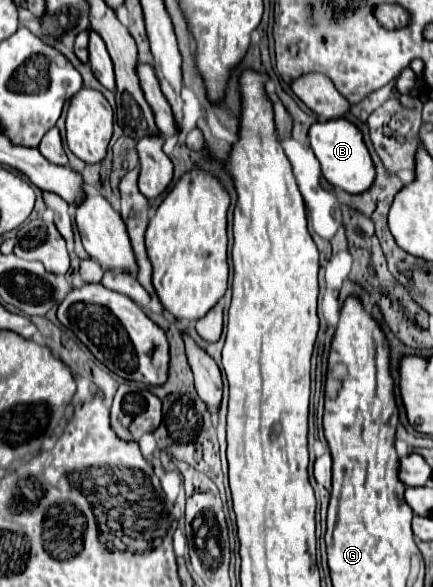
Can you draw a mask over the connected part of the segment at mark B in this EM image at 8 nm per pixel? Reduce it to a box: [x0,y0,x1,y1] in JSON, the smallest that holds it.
[308,118,374,194]

